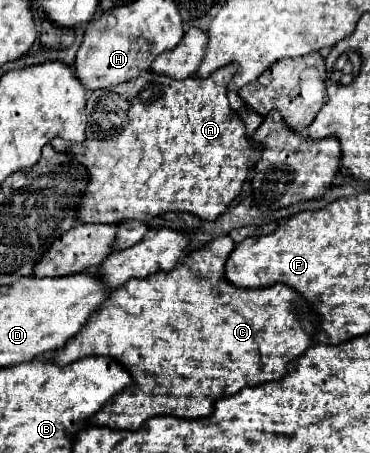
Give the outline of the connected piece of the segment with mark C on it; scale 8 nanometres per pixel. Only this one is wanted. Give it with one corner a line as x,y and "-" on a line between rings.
221,241
217,245
203,245
201,249
195,249
189,255
185,255
183,259
179,259
179,263
171,271
157,271
145,279
129,279
125,285
121,285
119,289
113,289
109,293
109,301
105,301
105,305
101,305
101,309
97,309
97,313
93,313
93,317
89,317
89,323
85,323
85,329
81,329
81,333
77,333
77,337
69,339
69,343
65,343
61,349
57,349
57,353
51,359
57,365
69,365
69,363
79,361
89,355
103,355
103,357
109,357
109,359
117,361
119,365
123,365
133,377
133,383
129,387
125,387
121,393
117,393
93,417
87,419
89,423
99,425
99,427
109,427
109,429
137,431
147,419
157,417
157,415
173,415
179,419
201,419
213,411
213,405
219,397
233,395
233,393
241,391
243,387
253,387
253,385
261,385
261,383
285,377
287,365
293,359
297,359
301,353
305,353
305,349
313,341
311,337
313,337
313,329
317,327
317,317
311,313
311,309
305,305
305,301
297,293
293,293
293,289
287,285
273,285
267,289
247,289
245,291
245,289
239,289
239,287
233,287
231,283
227,283
223,273
225,273
225,261
227,261
229,253
233,251
233,247
235,247
233,241

